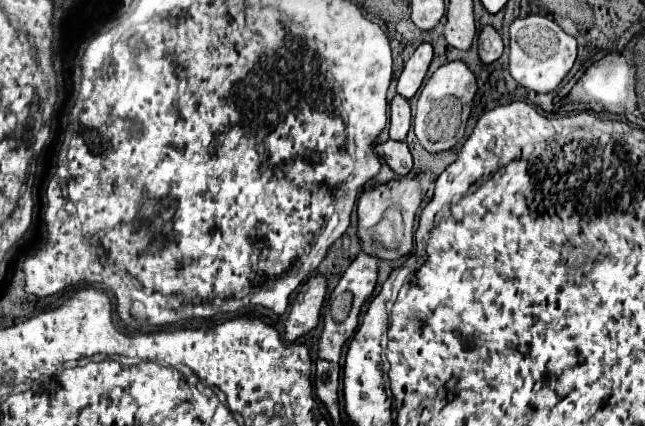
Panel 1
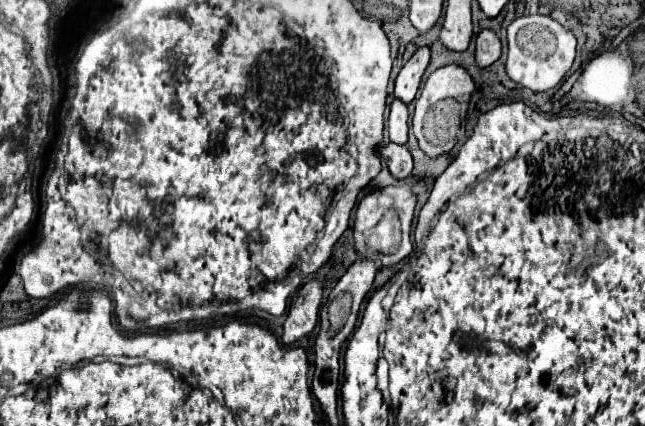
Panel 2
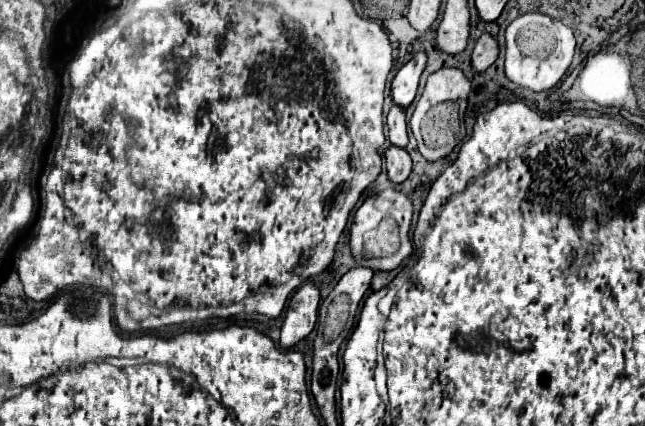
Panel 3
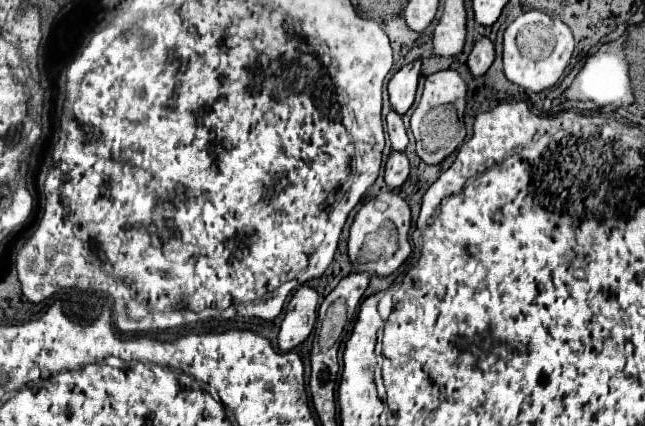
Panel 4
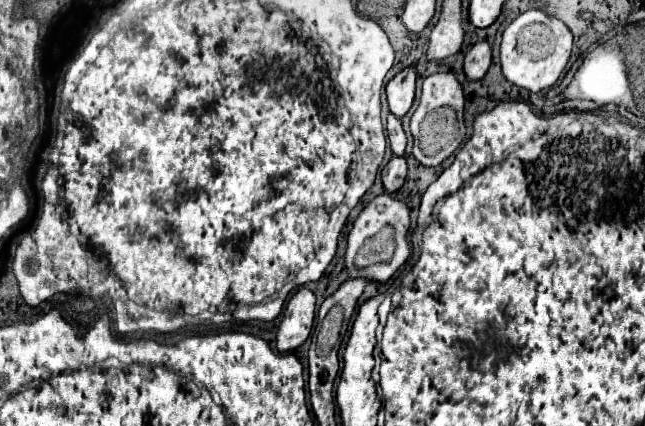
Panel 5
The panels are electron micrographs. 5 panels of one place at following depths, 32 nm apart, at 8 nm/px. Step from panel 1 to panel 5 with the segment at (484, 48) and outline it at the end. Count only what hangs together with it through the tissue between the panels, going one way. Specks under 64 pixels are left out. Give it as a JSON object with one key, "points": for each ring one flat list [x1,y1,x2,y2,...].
{"points":[[486,42,474,44,474,46,466,52,464,64,462,64,466,80,480,80,480,78,486,74,486,70,490,68,490,64,492,64,490,46,488,46]]}

